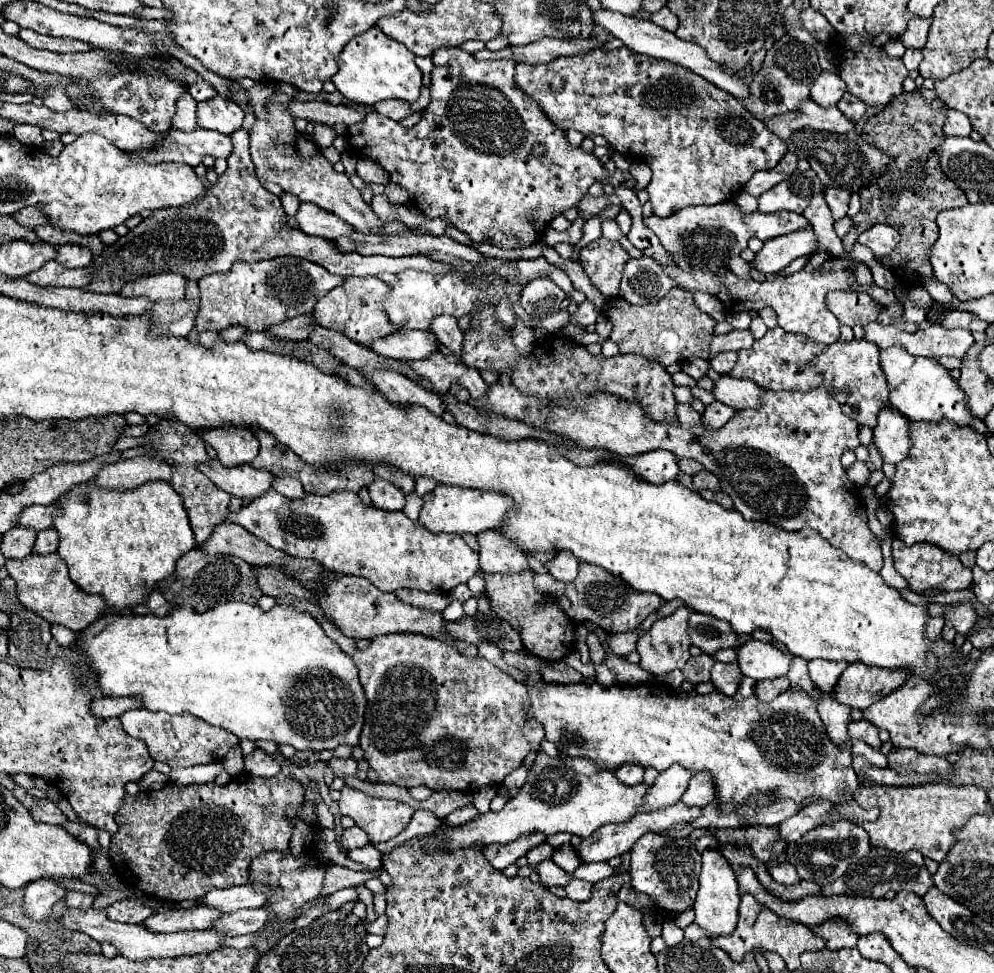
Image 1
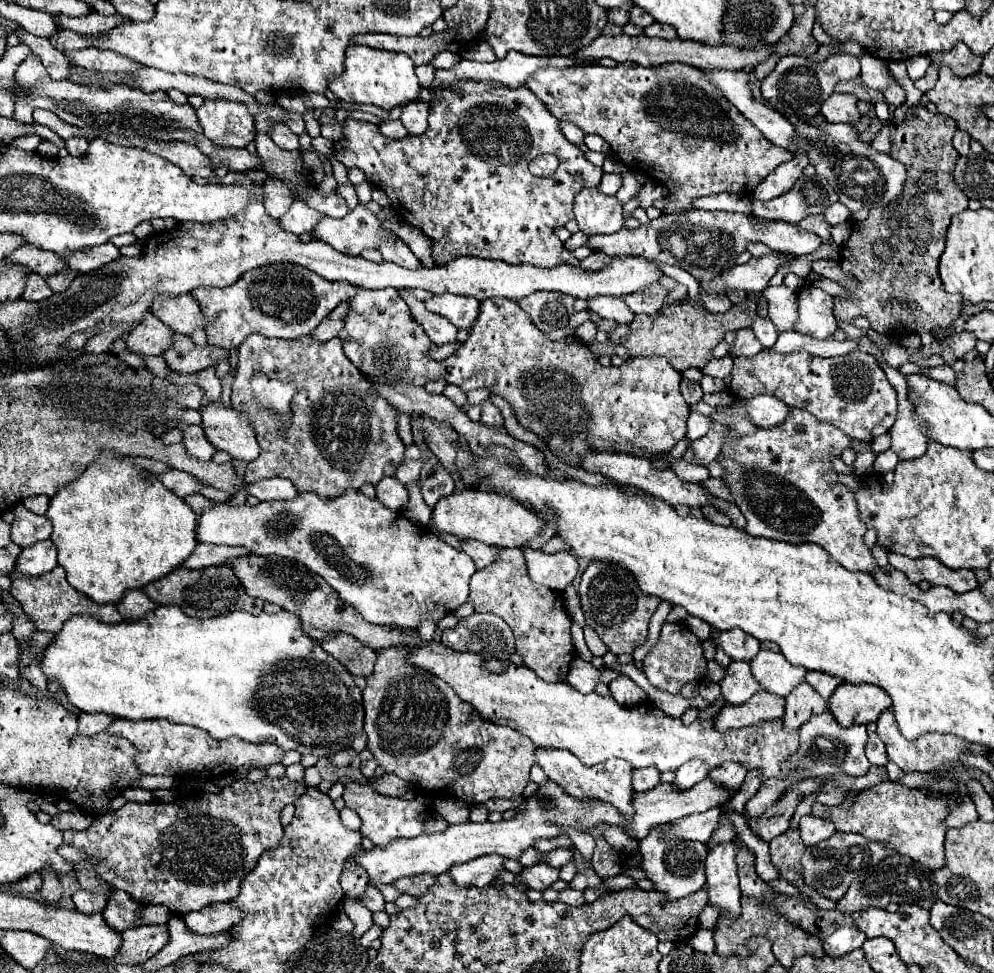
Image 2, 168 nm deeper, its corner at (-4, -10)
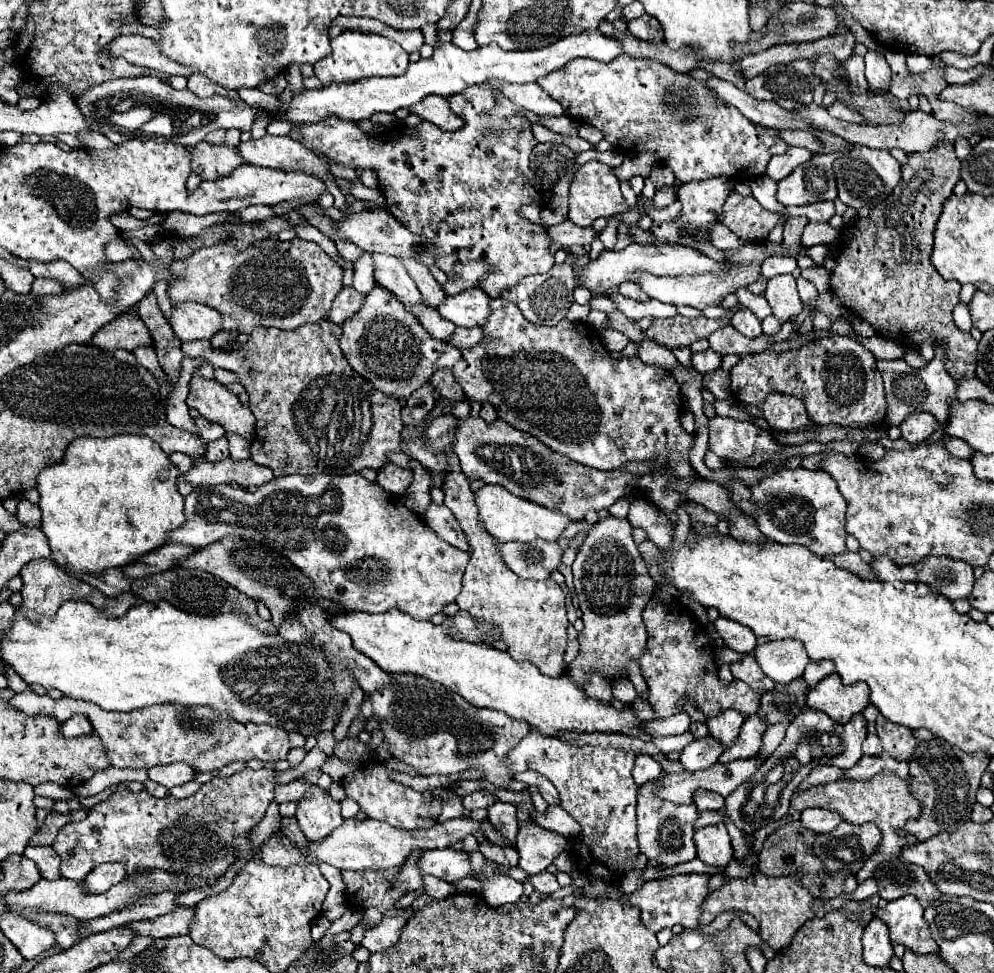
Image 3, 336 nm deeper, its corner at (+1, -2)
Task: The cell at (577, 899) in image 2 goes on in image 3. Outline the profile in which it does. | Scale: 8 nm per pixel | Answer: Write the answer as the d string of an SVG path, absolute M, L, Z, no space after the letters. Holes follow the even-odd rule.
M540 872L540 874L534 874L534 876L528 876L526 882L530 882L534 886L534 890L538 890L540 894L552 894L556 890L560 890L560 884L556 882L556 876L550 874L550 872Z

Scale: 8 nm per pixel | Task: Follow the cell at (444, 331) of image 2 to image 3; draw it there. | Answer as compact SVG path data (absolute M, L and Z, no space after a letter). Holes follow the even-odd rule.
M374 254L374 278L380 286L388 288L392 294L396 294L404 304L422 304L422 296L418 294L418 288L410 274L406 272L404 264L386 254Z

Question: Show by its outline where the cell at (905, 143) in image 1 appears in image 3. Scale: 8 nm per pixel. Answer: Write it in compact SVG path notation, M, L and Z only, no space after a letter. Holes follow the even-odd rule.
M936 146L934 150L928 150L928 152L922 152L922 154L910 154L910 156L908 156L908 164L902 166L902 180L900 180L900 184L892 190L890 198L886 198L886 202L884 202L882 206L876 206L876 208L870 212L868 218L858 218L858 220L854 220L854 224L848 224L848 226L844 228L844 248L842 248L838 260L836 260L834 272L832 272L832 276L830 276L830 288L832 288L832 292L840 298L842 306L846 306L846 308L852 310L854 314L858 314L862 320L866 320L866 322L876 330L878 336L888 338L888 340L894 340L894 342L898 342L902 348L920 348L924 342L932 342L934 346L944 344L944 352L946 352L944 368L946 368L946 372L948 372L956 382L968 380L968 378L974 376L974 370L976 370L976 344L978 344L978 342L976 342L968 332L962 332L962 330L958 330L958 328L954 326L952 308L960 302L960 284L954 282L954 280L944 280L944 278L934 270L934 266L932 266L932 262L930 262L930 254L932 254L932 240L934 240L934 236L932 236L934 224L938 222L940 210L942 210L946 198L952 194L952 190L954 190L954 186L956 186L958 180L960 180L960 160L956 158L952 146Z

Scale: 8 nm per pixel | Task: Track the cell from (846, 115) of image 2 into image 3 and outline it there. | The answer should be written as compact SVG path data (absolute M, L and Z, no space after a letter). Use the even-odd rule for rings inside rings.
M838 100L828 108L828 114L834 118L840 118L840 120L846 120L846 122L858 122L858 124L864 122L864 118L858 112L850 110L844 102L838 102Z

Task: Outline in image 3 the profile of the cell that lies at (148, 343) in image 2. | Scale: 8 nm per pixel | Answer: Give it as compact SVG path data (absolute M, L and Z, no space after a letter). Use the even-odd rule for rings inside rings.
M122 314L102 326L90 340L92 346L102 350L134 350L138 346L152 346L148 328L138 318L138 314Z

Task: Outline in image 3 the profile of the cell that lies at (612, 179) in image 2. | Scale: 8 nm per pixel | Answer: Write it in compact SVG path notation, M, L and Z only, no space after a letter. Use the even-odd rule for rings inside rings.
M640 152L634 156L625 156L622 166L614 170L618 180L630 180L632 176L642 176L646 178L650 170L658 164L658 158L650 152Z

